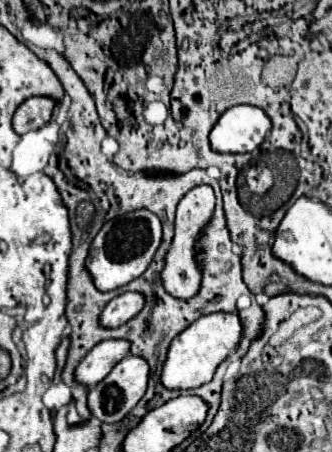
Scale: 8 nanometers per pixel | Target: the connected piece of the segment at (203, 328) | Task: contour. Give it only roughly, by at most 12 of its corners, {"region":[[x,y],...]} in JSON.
{"region":[[237,313],[199,317],[171,341],[161,383],[209,383],[237,349]]}

